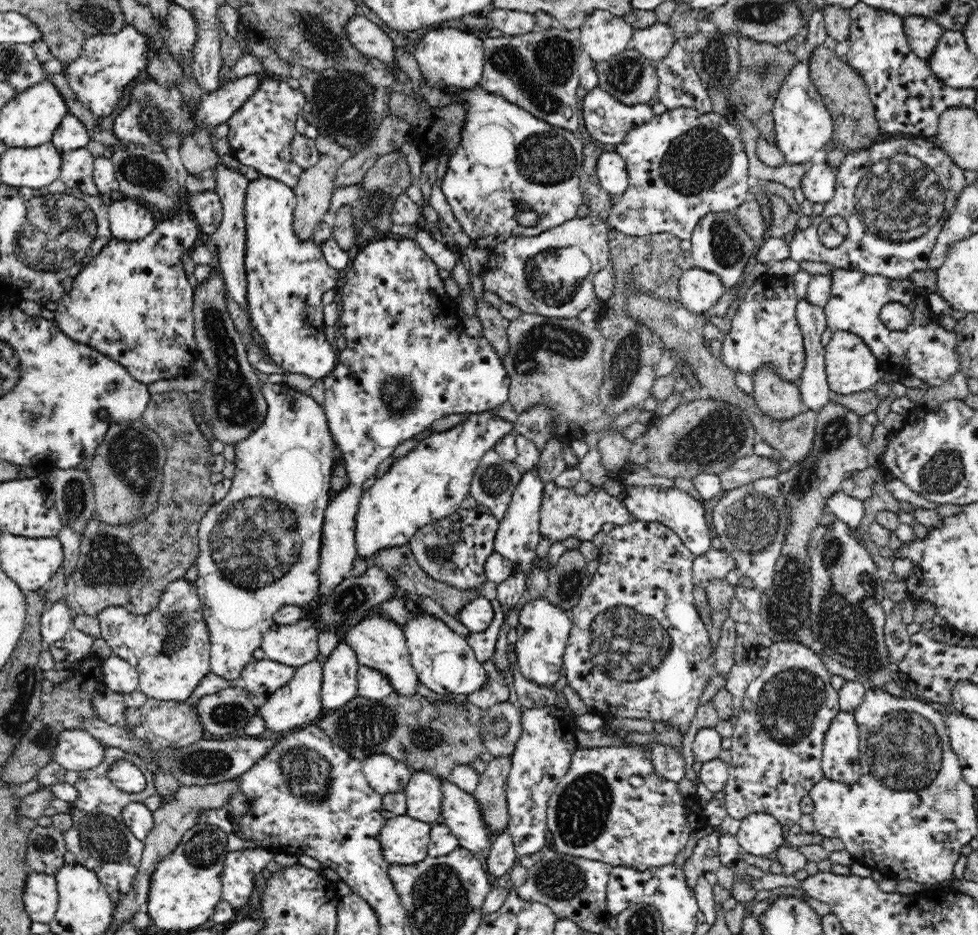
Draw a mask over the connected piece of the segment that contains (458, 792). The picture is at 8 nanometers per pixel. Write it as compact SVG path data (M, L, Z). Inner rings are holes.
M442 778L442 818L460 847L476 855L491 849L492 836L479 802L469 792Z

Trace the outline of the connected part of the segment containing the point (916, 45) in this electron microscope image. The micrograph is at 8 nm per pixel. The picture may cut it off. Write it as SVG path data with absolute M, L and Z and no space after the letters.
M924 15L904 16L903 24L912 52L929 61L945 29L938 22Z

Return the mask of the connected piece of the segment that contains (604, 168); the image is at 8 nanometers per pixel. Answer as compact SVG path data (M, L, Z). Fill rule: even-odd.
M605 151L601 155L596 166L599 183L607 194L621 195L629 185L626 162L616 151Z

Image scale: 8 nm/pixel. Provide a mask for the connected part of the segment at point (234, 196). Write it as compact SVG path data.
M220 164L216 172L218 177L215 192L220 197L223 214L216 233L209 237L205 237L210 247L217 250L219 258L219 268L225 279L225 288L227 294L230 295L244 310L248 311L248 303L246 303L246 269L244 268L244 256L246 254L246 221L245 221L245 198L248 180L239 174L226 168Z

